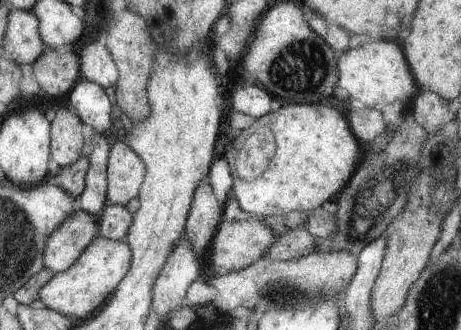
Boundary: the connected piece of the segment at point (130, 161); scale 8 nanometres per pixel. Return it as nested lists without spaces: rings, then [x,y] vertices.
[[[124,142],[110,147],[106,168],[106,201],[125,206],[140,191],[146,170],[141,159]]]

